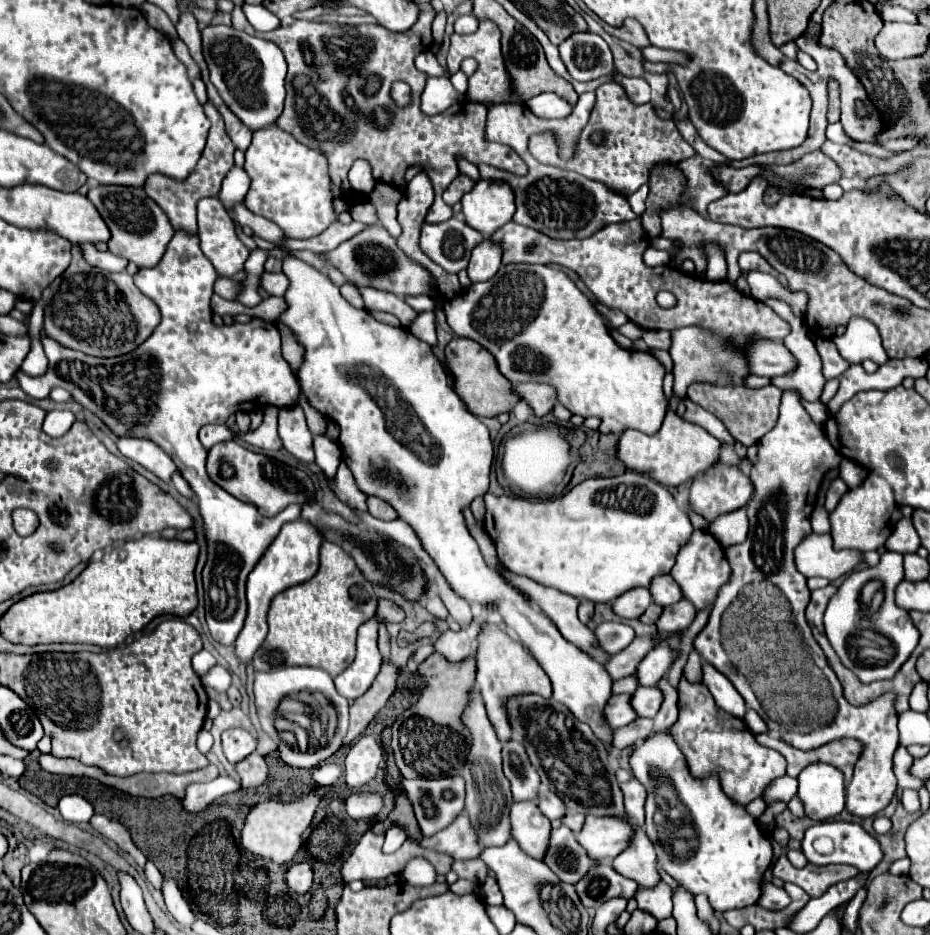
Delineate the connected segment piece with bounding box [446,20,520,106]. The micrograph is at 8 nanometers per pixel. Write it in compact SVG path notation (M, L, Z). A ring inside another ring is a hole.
M480 20L478 30L474 34L452 34L450 36L450 50L448 50L448 72L454 74L460 68L460 62L466 58L474 58L478 62L478 70L468 80L468 100L478 104L498 104L498 102L512 102L512 98L520 98L514 90L514 82L510 80L502 52L500 52L500 32L492 20Z

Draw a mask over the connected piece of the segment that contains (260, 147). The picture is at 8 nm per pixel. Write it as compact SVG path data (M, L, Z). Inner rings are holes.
M276 126L254 132L252 144L246 150L244 170L252 180L244 198L246 208L278 224L286 238L304 240L318 236L338 220L326 156L296 142L288 132L282 132Z

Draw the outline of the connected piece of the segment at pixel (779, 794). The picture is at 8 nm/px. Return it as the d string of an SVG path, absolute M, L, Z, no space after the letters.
M782 776L778 780L772 780L770 786L766 786L766 790L762 792L762 800L766 804L772 804L772 802L784 802L784 804L788 804L796 796L796 790L798 790L796 778Z

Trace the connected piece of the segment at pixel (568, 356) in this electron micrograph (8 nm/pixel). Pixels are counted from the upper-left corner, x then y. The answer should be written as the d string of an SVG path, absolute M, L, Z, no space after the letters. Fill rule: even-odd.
M508 264L502 266L490 280L472 284L464 294L456 296L450 302L444 302L442 308L454 334L470 338L482 348L490 350L496 358L498 370L512 384L552 384L552 388L558 390L558 402L572 414L580 414L584 418L600 418L602 434L622 434L630 428L644 434L654 434L660 430L668 406L662 392L662 378L666 374L664 366L650 352L622 350L610 336L592 302L562 270L554 270L542 264Z

